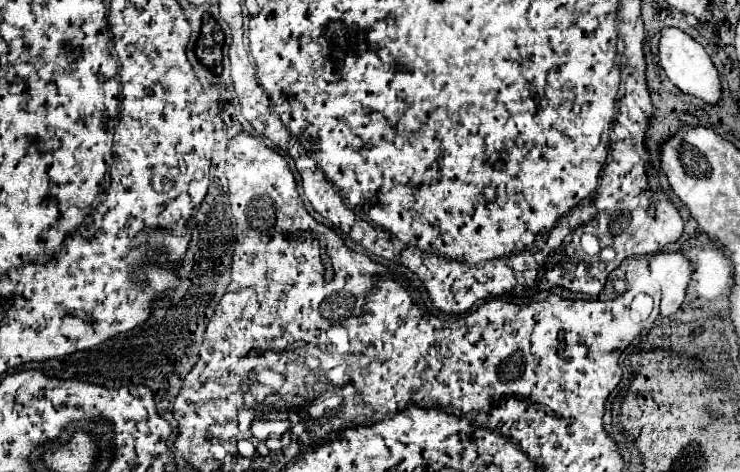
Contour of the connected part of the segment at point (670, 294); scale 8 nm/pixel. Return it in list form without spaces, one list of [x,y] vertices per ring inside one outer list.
[[[661,252],[649,260],[649,270],[661,286],[661,316],[667,318],[679,310],[685,300],[685,288],[691,282],[691,264],[679,252]]]

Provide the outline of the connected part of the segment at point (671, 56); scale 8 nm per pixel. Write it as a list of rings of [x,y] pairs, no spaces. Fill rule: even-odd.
[[[663,28],[661,40],[659,40],[659,62],[665,70],[667,78],[685,94],[691,94],[695,98],[701,98],[707,104],[715,104],[719,100],[719,74],[713,66],[709,54],[703,50],[699,42],[695,42],[689,34],[685,34],[679,28]]]

